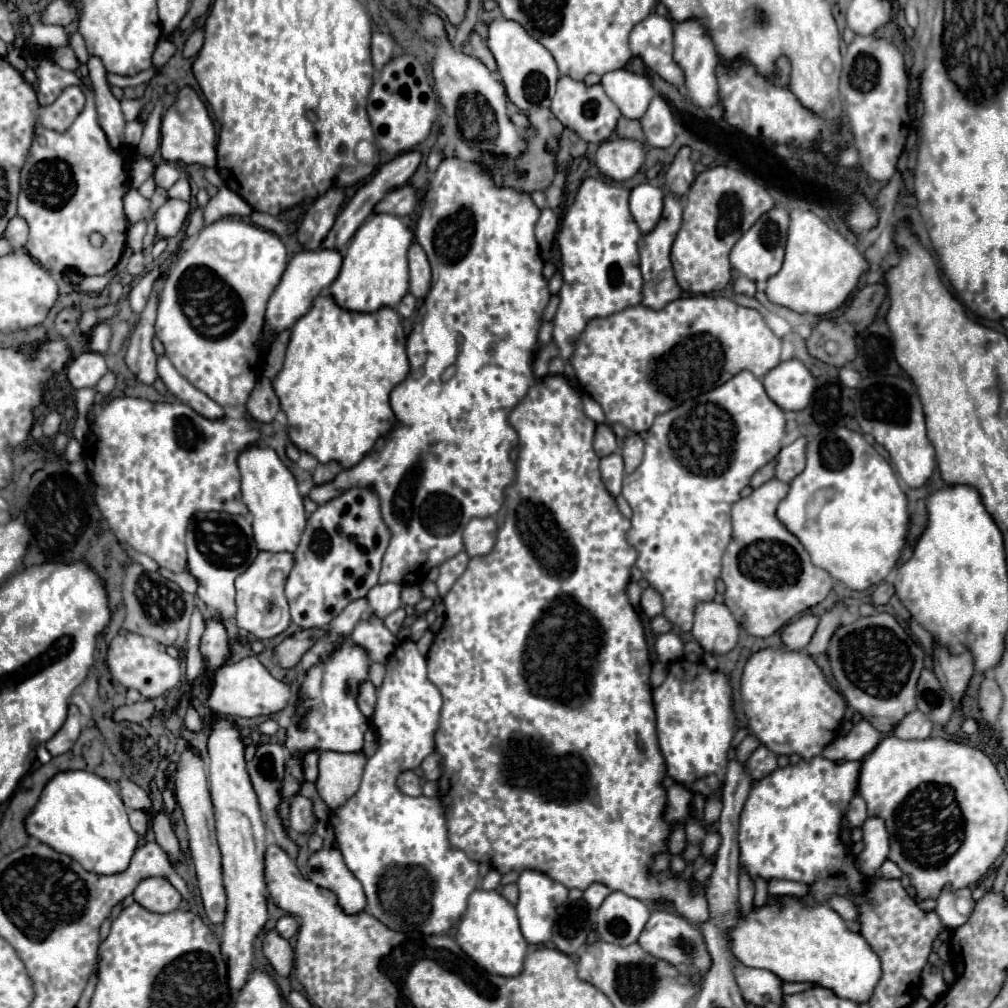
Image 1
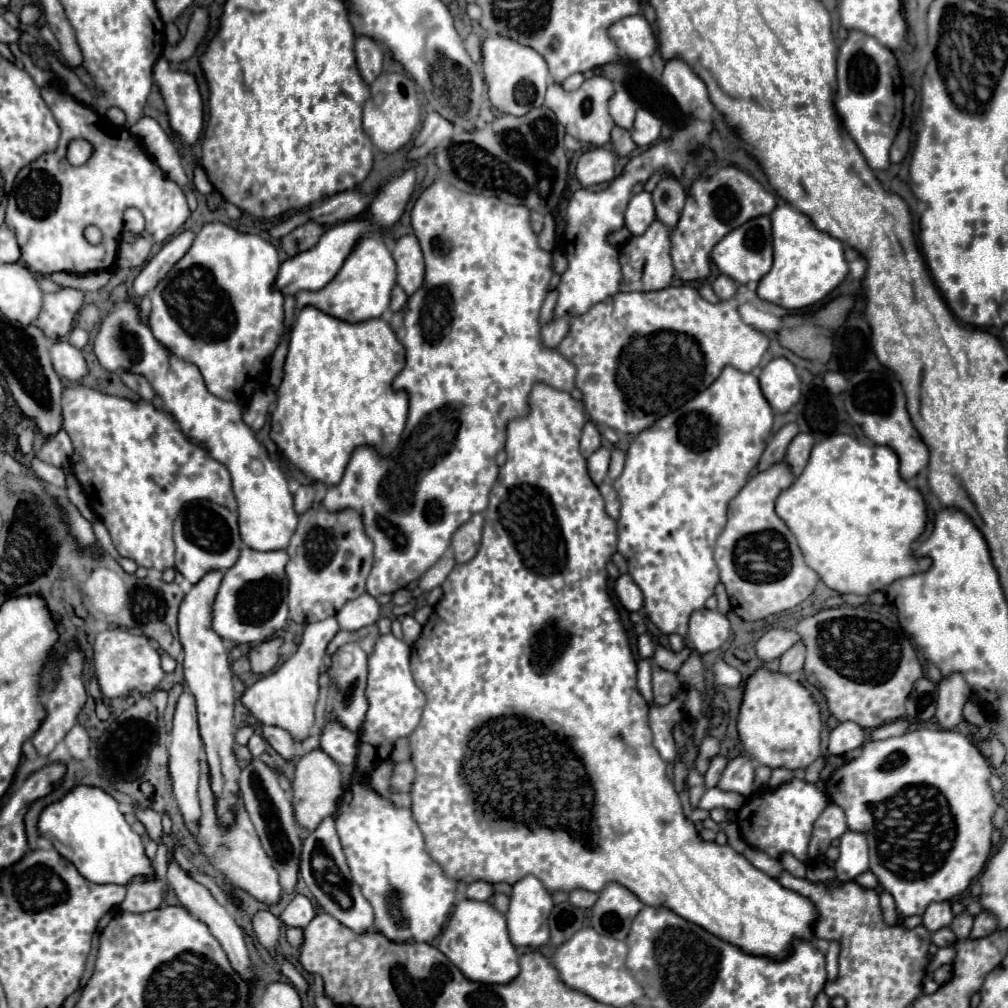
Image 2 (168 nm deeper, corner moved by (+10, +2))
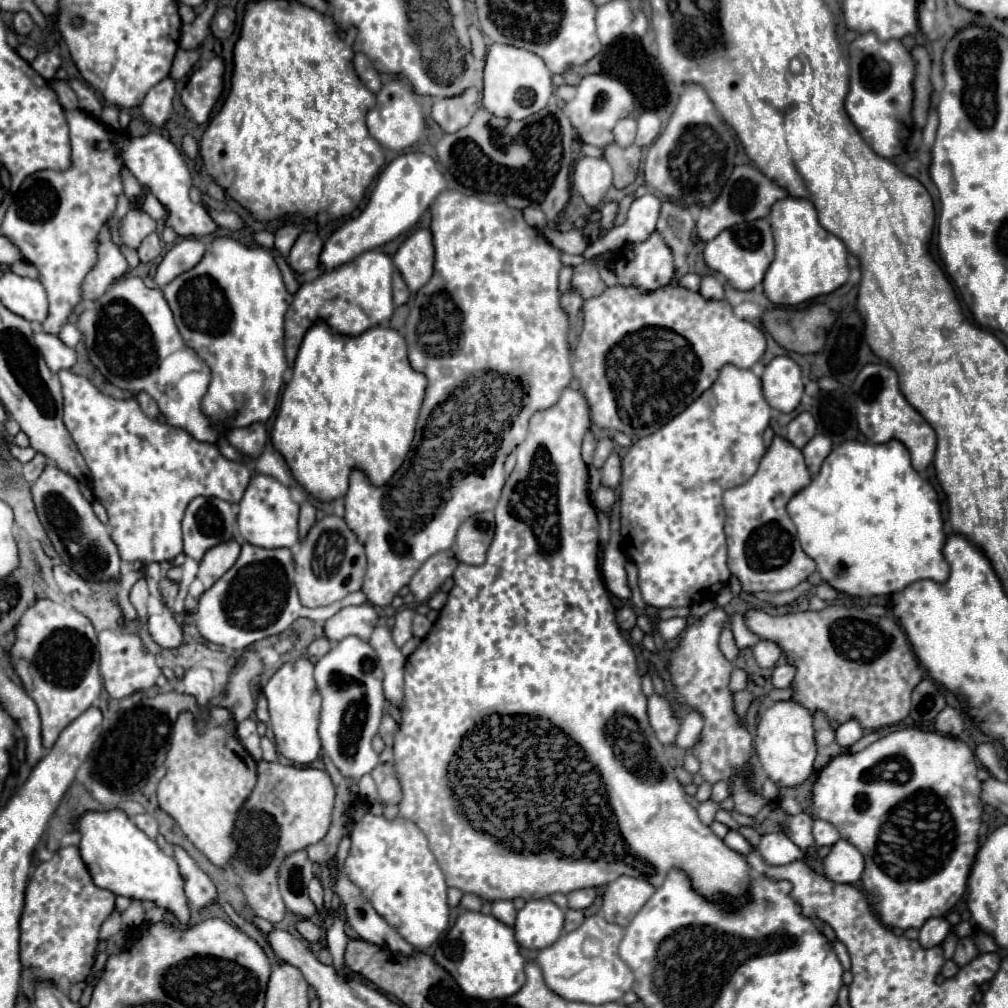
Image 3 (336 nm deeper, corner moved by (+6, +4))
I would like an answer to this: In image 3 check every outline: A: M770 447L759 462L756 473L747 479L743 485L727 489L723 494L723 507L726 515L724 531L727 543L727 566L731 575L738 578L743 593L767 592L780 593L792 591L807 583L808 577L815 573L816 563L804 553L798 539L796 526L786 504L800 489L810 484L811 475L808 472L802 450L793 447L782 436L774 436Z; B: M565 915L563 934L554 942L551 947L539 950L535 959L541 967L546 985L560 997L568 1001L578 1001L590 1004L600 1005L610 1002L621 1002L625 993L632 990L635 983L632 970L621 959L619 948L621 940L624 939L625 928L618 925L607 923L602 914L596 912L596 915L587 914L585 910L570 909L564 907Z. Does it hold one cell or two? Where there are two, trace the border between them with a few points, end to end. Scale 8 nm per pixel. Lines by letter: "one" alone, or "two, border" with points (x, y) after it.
A: one
B: two, border (586, 913), (578, 926), (564, 933)

